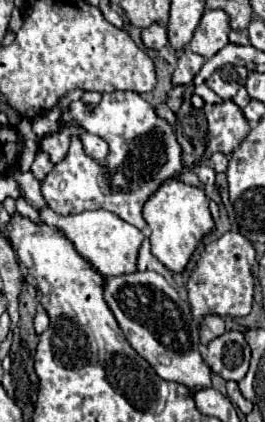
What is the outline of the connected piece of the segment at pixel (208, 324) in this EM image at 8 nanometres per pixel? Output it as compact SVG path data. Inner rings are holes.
M205 315L205 319L201 321L201 343L207 345L223 331L225 331L225 321L219 315Z

